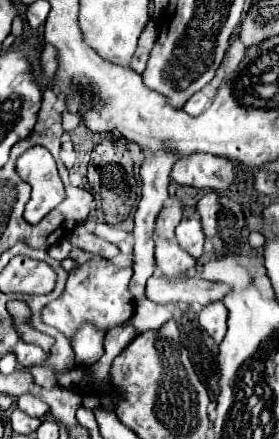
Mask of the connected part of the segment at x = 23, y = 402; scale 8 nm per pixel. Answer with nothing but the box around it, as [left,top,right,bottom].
[18,394,48,418]

